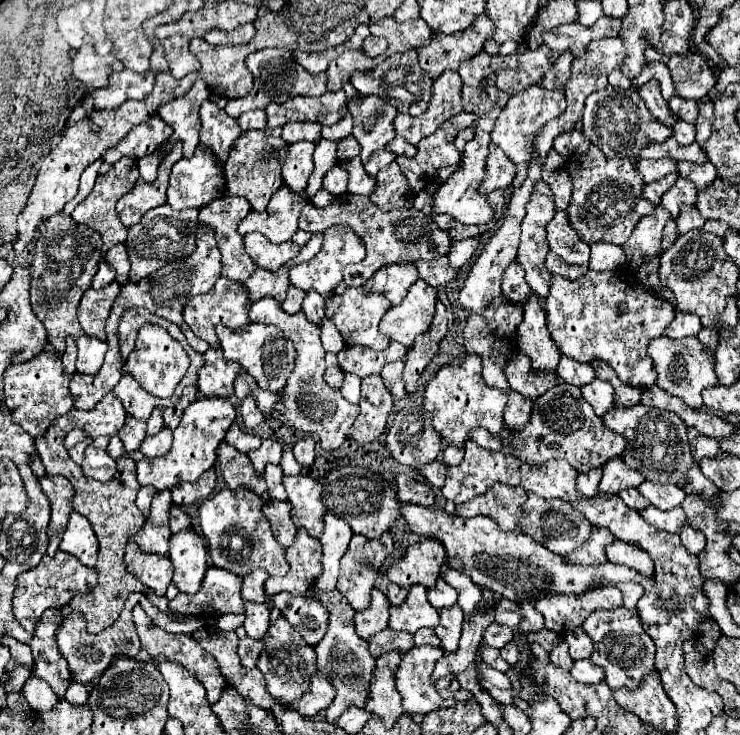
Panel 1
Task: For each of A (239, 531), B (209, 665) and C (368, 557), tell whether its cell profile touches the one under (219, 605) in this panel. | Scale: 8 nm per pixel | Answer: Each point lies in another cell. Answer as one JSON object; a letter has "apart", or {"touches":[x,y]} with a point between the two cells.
{"A":{"touches":[226,569]},"B":"apart","C":"apart"}

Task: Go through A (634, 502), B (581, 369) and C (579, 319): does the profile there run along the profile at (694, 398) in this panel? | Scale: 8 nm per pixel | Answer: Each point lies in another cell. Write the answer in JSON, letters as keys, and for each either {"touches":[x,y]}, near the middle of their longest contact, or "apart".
{"A":"apart","B":"apart","C":{"touches":[651,357]}}

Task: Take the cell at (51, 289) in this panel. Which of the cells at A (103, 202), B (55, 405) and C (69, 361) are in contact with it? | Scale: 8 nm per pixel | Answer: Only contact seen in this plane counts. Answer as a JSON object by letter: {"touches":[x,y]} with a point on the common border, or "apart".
{"A":{"touches":[93,229]},"B":{"touches":[55,351]},"C":{"touches":[66,344]}}

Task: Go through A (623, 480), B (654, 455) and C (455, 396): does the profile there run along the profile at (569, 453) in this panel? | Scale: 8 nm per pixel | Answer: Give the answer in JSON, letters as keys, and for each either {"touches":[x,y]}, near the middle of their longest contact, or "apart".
{"A":{"touches":[610,459]},"B":{"touches":[615,433]},"C":{"touches":[485,429]}}

